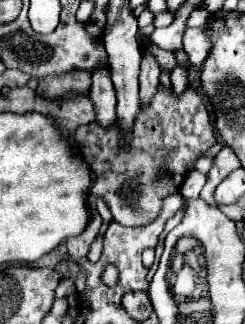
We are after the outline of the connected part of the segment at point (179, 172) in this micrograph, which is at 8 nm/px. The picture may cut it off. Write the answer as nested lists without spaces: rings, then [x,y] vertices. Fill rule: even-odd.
[[[159,87],[149,109],[139,109],[135,119],[133,139],[127,147],[121,145],[117,125],[103,129],[95,123],[77,127],[73,139],[81,143],[81,155],[89,161],[97,181],[91,189],[95,197],[103,197],[113,213],[113,221],[127,227],[143,227],[157,219],[163,197],[177,193],[187,175],[187,165],[217,143],[215,125],[193,87],[181,97]]]

